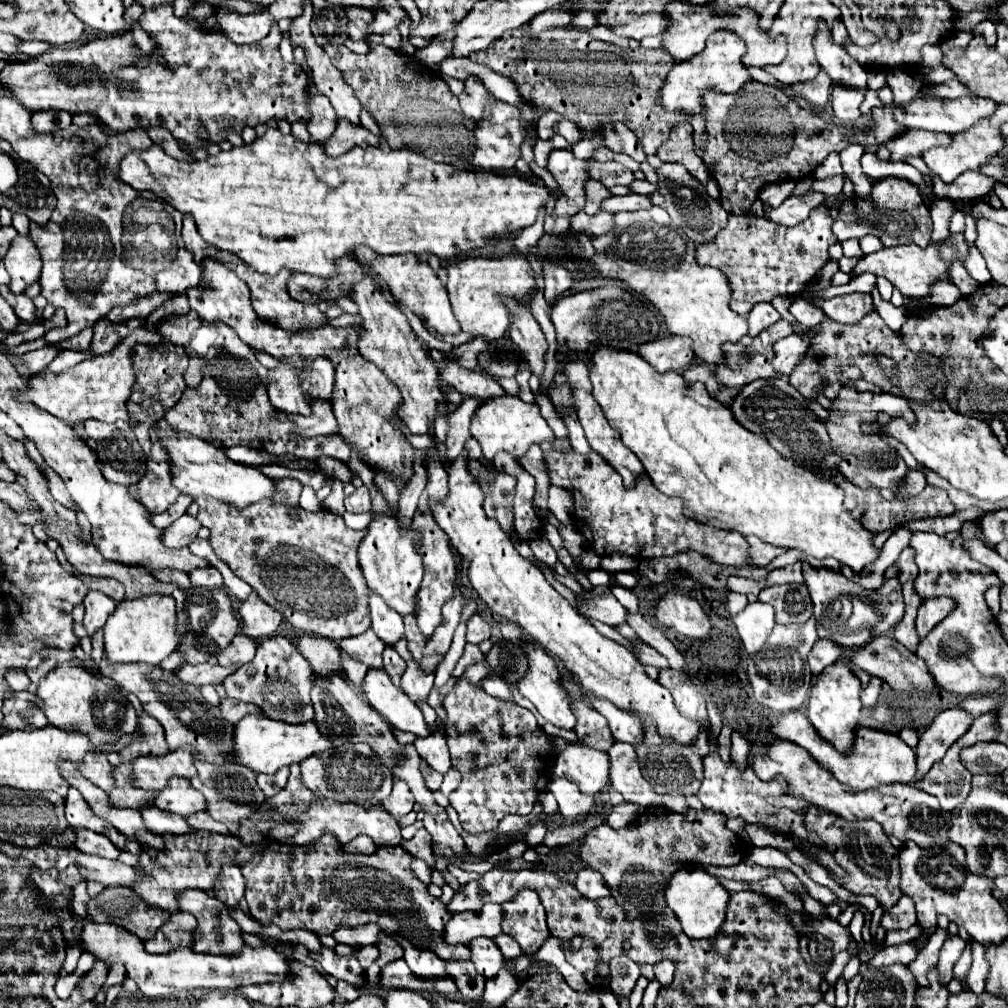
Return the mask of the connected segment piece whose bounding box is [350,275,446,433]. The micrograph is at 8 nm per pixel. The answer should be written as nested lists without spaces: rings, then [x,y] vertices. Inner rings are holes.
[[[366,275],[364,281],[356,283],[352,287],[350,299],[356,301],[358,313],[364,317],[364,331],[358,341],[358,349],[376,367],[384,371],[384,375],[400,389],[402,393],[402,407],[400,415],[406,423],[406,427],[412,433],[428,433],[434,415],[436,415],[436,403],[444,401],[446,397],[440,391],[440,379],[438,369],[434,367],[432,359],[428,357],[428,347],[418,341],[408,325],[406,315],[392,303],[388,291],[380,291],[378,285]]]

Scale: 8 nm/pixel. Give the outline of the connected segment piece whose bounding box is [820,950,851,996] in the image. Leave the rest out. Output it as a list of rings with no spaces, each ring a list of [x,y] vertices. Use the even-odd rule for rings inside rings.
[[[847,950],[834,956],[833,962],[826,973],[826,978],[820,985],[823,996],[834,986],[837,978],[842,975],[843,969],[850,958],[851,954]]]

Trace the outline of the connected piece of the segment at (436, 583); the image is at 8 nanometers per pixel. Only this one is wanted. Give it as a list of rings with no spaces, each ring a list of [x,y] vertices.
[[[424,527],[424,535],[420,539],[418,553],[424,559],[424,579],[420,583],[420,589],[416,593],[416,617],[418,617],[418,627],[422,629],[422,633],[426,637],[432,635],[434,627],[442,621],[440,609],[442,603],[454,597],[454,579],[456,579],[456,561],[454,561],[454,553],[452,553],[452,545],[448,543],[448,535],[444,535],[444,531],[440,531],[440,527]]]

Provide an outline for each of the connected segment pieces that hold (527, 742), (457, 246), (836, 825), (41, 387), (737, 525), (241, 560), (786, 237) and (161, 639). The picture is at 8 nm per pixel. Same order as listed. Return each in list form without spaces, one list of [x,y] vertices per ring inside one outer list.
[[[466,679],[456,681],[444,699],[444,707],[448,713],[446,739],[452,767],[462,773],[462,783],[448,799],[458,811],[462,827],[468,833],[484,833],[488,827],[496,829],[498,821],[508,813],[528,815],[538,795],[546,789],[550,777],[534,775],[534,771],[546,773],[544,763],[536,763],[536,759],[528,759],[528,763],[524,763],[524,759],[520,759],[520,763],[512,767],[508,763],[508,755],[516,755],[516,751],[520,751],[520,755],[524,755],[524,751],[554,751],[552,737],[540,729],[530,711],[512,701],[492,699],[484,693],[484,689]]]
[[[268,129],[262,137],[258,137],[252,147],[244,145],[244,147],[234,147],[232,151],[222,151],[216,157],[208,157],[204,161],[178,161],[168,157],[158,145],[152,145],[146,151],[134,151],[128,153],[122,161],[120,161],[120,173],[118,177],[132,185],[134,189],[148,189],[154,191],[160,199],[168,201],[174,209],[178,209],[180,213],[190,213],[196,219],[196,227],[198,233],[202,235],[202,239],[222,251],[230,251],[236,253],[242,261],[246,261],[248,265],[252,265],[256,271],[260,273],[270,273],[270,275],[278,275],[278,271],[282,267],[290,269],[290,271],[302,271],[314,277],[324,277],[324,279],[336,279],[338,277],[338,267],[336,261],[346,257],[346,251],[352,251],[354,247],[366,245],[372,251],[376,251],[378,255],[404,255],[404,253],[416,253],[422,255],[426,251],[434,253],[438,259],[452,259],[458,253],[464,251],[472,251],[472,249],[482,249],[486,247],[496,235],[506,235],[506,233],[516,233],[526,229],[528,225],[534,223],[540,207],[544,207],[550,197],[558,199],[560,197],[560,189],[552,191],[548,185],[544,185],[540,179],[536,177],[522,177],[522,175],[496,175],[496,173],[488,173],[488,171],[464,171],[464,169],[456,169],[452,165],[446,163],[436,163],[428,157],[424,157],[422,153],[414,151],[414,149],[382,149],[382,147],[354,147],[348,153],[340,155],[340,157],[330,157],[324,147],[320,143],[304,143],[298,141],[294,135],[284,135],[280,133],[280,129]]]
[[[784,797],[784,799],[772,799],[772,803],[776,807],[790,807],[790,809],[804,809],[804,823],[810,831],[818,833],[818,845],[826,847],[836,861],[840,863],[840,867],[844,867],[848,871],[848,879],[840,881],[844,883],[844,887],[848,891],[852,891],[854,895],[872,895],[876,897],[876,901],[880,903],[880,907],[884,911],[888,911],[890,907],[894,907],[898,903],[898,899],[902,897],[902,891],[898,885],[882,885],[888,883],[890,877],[900,877],[900,865],[898,865],[898,849],[892,845],[890,837],[884,835],[880,823],[872,821],[872,819],[862,819],[862,821],[844,821],[832,813],[828,813],[822,807],[808,807],[808,803],[804,799],[798,797]]]
[[[142,327],[142,329],[138,329],[138,333],[128,337],[122,345],[116,345],[110,353],[86,359],[64,373],[42,371],[40,375],[34,375],[30,379],[28,391],[20,399],[36,403],[40,409],[56,415],[58,419],[62,419],[68,425],[82,423],[84,419],[90,419],[90,417],[106,421],[106,423],[114,423],[118,419],[128,421],[130,415],[126,409],[126,401],[132,395],[132,387],[136,383],[136,373],[134,373],[134,365],[132,365],[132,355],[134,355],[136,343],[154,347],[154,345],[162,343],[162,335],[158,331],[150,331],[150,329]]]
[[[596,347],[590,357],[592,395],[604,409],[604,415],[622,443],[640,459],[648,477],[658,491],[684,499],[683,514],[695,521],[718,529],[736,531],[744,537],[756,535],[764,543],[800,549],[816,559],[834,557],[856,573],[878,557],[872,547],[872,533],[860,523],[862,509],[846,511],[842,507],[844,493],[834,481],[818,479],[808,467],[794,459],[784,459],[770,447],[764,435],[756,435],[738,425],[726,405],[712,399],[702,383],[686,385],[680,373],[658,373],[638,353],[614,347]]]
[[[208,497],[196,501],[200,505],[198,519],[210,529],[208,543],[214,553],[268,605],[276,607],[292,627],[336,643],[360,635],[370,627],[368,587],[356,553],[364,531],[348,529],[344,519],[330,511],[300,511],[302,519],[292,521],[288,519],[288,507],[270,501],[234,515],[230,515],[230,507],[222,501]]]
[[[822,205],[796,227],[782,227],[754,213],[730,215],[728,225],[712,243],[696,245],[696,261],[720,269],[732,285],[732,311],[746,315],[760,301],[772,301],[776,295],[798,297],[830,259],[828,247],[838,239],[832,233],[832,217]]]
[[[160,593],[118,603],[104,625],[104,647],[112,663],[144,661],[150,665],[160,665],[170,653],[180,647],[182,637],[184,633],[176,629],[176,603],[170,595]]]

